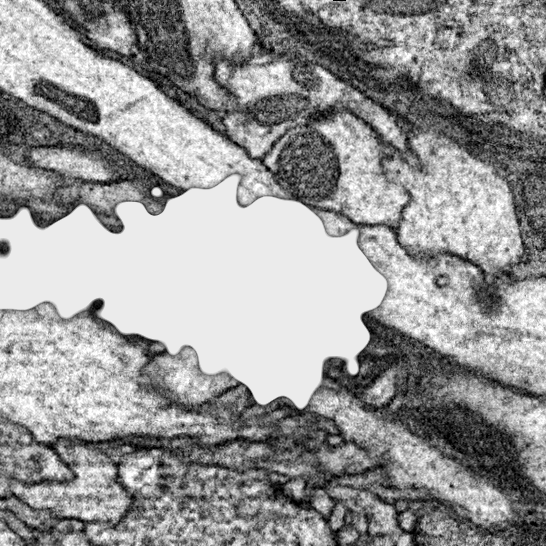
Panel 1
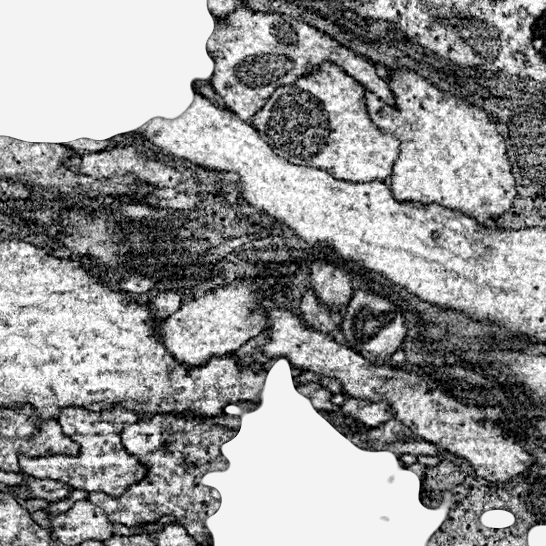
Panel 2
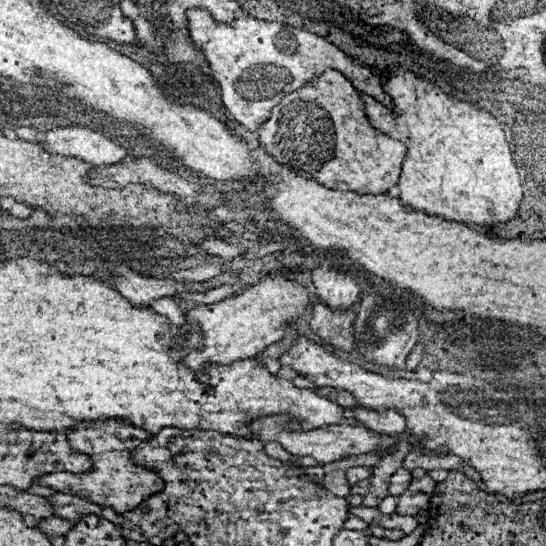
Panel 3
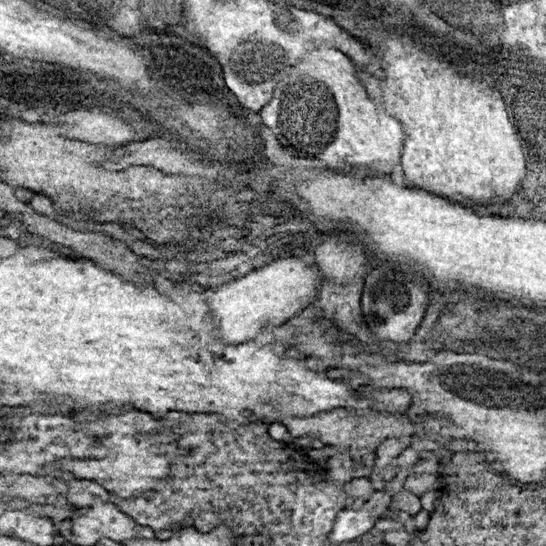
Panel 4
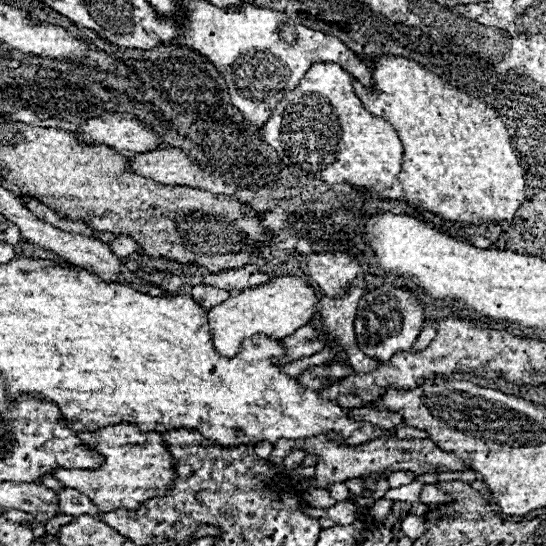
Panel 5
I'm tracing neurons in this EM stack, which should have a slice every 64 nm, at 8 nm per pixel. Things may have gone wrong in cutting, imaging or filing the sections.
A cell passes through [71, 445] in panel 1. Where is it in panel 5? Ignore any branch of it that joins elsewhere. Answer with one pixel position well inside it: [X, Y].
[136, 468]

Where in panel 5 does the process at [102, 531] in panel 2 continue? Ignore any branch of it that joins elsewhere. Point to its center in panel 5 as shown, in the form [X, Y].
[85, 532]

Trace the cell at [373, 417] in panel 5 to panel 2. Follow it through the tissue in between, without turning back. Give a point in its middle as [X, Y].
[365, 414]

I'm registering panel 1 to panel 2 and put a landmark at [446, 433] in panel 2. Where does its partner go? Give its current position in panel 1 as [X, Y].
[443, 479]

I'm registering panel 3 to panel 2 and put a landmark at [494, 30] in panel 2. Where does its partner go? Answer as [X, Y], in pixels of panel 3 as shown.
[500, 43]

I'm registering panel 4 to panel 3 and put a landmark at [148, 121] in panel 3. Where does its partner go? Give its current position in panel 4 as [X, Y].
[151, 104]

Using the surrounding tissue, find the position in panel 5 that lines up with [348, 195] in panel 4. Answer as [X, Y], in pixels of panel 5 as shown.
[346, 217]

